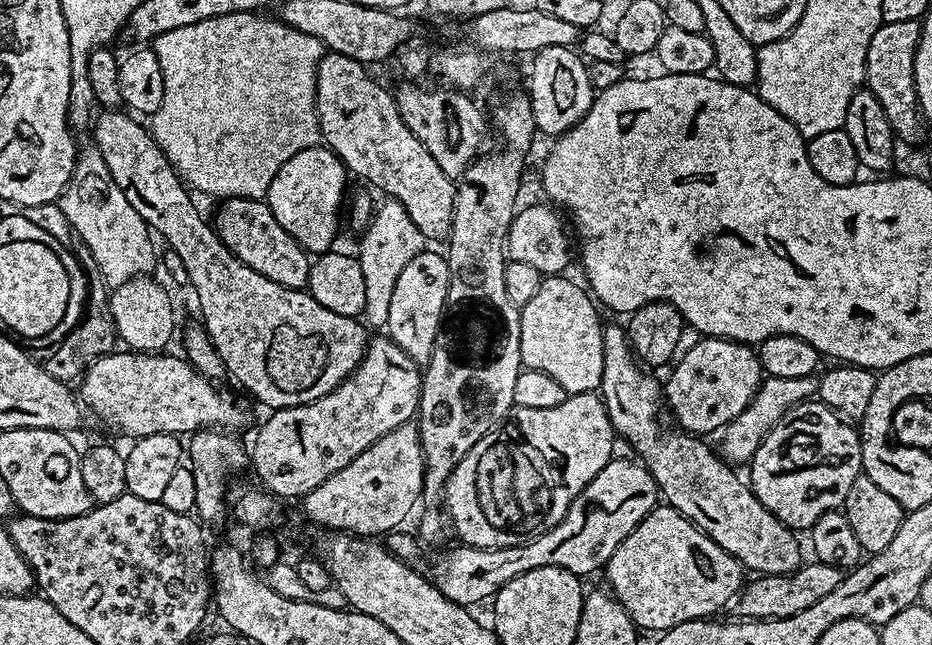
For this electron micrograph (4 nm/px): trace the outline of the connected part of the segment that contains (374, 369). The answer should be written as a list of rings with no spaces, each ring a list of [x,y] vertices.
[[[387,335],[371,341],[362,362],[352,375],[345,378],[330,394],[297,408],[277,408],[260,428],[256,441],[250,444],[250,468],[256,471],[259,483],[273,497],[296,496],[303,498],[314,486],[322,486],[330,474],[338,474],[342,466],[350,466],[362,450],[374,446],[378,438],[390,434],[398,426],[409,423],[420,411],[420,381],[422,368]]]

